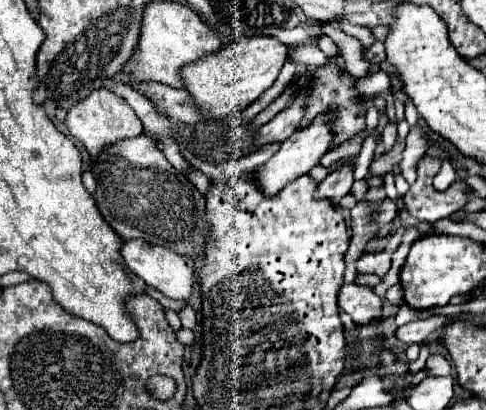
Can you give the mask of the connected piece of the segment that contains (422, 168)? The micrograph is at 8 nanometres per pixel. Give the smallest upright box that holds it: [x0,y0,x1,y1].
[405,157,465,223]

